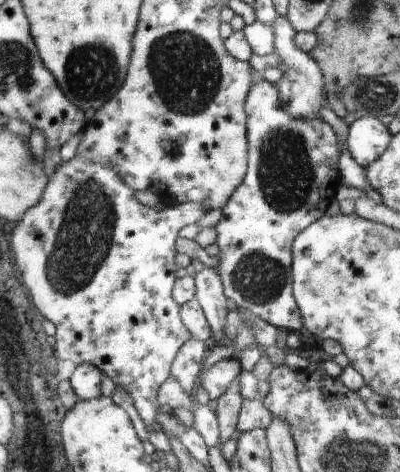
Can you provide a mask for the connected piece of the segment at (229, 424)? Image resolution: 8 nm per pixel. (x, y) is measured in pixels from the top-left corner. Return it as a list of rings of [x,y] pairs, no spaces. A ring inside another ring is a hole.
[[[236,377],[232,381],[232,385],[226,389],[226,393],[217,399],[217,407],[215,412],[218,414],[220,443],[217,447],[220,448],[226,441],[234,437],[237,430],[237,421],[243,397],[240,393],[240,377]]]

